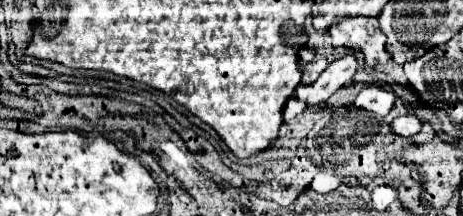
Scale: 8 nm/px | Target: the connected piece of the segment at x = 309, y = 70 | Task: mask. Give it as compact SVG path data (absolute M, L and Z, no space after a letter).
M322 57L321 60L317 60L317 62L303 64L303 78L301 78L301 84L313 84L327 64L329 64L329 62L326 57Z

